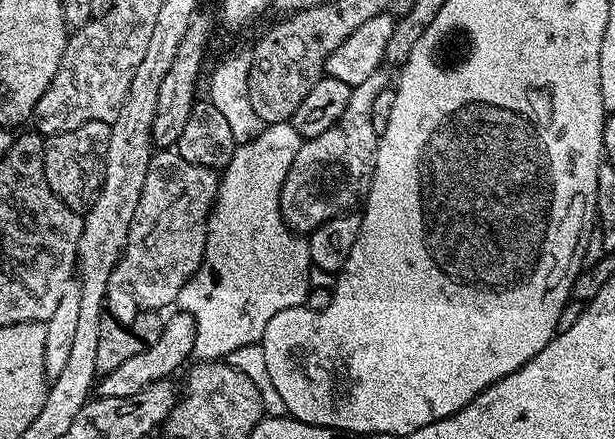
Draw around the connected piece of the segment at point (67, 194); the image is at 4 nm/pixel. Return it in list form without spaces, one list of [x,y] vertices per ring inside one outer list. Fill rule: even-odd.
[[[83,122],[75,130],[46,139],[43,170],[47,174],[47,186],[71,210],[84,214],[95,202],[107,170],[107,142],[111,142],[111,124],[107,122]]]

